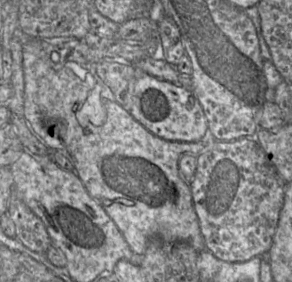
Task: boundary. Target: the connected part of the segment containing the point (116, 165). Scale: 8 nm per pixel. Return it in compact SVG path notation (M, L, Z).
M24 39L23 44L23 71L24 71L24 118L26 119L31 130L44 142L44 144L51 151L61 151L73 163L74 172L82 181L89 195L104 209L109 218L117 226L122 236L126 240L133 253L142 256L146 250L147 244L150 239L159 237L168 243L184 242L192 246L197 252L205 248L205 242L200 230L197 214L193 207L192 195L190 185L184 181L178 169L178 161L181 156L186 154L198 156L201 152L209 148L213 141L211 137L198 142L179 142L167 141L155 136L136 121L132 115L117 103L112 95L111 90L101 81L101 79L89 72L84 78L79 78L75 75L67 65L59 70L53 69L49 65L49 57L46 56L40 48L40 40L44 39Z

